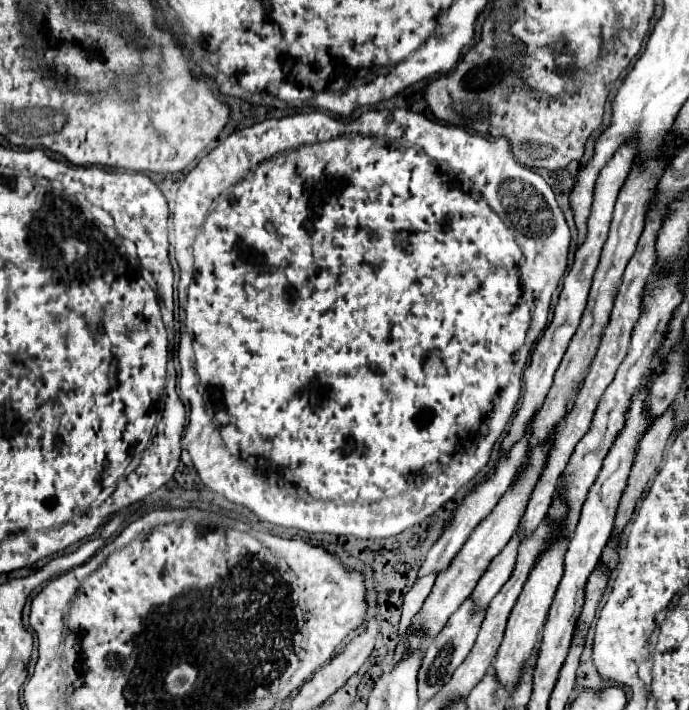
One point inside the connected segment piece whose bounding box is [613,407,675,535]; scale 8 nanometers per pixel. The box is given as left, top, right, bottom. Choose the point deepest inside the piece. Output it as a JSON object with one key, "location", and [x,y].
{"location":[651,448]}

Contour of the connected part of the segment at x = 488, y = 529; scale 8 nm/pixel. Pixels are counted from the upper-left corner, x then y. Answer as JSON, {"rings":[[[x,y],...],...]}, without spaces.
{"rings":[[[543,447],[543,451],[535,451],[535,459],[531,459],[531,467],[527,467],[527,475],[523,475],[523,479],[519,479],[519,483],[515,483],[515,487],[511,487],[503,499],[497,503],[497,507],[491,511],[491,515],[487,515],[471,533],[471,537],[467,539],[467,543],[463,545],[463,549],[457,553],[457,557],[451,561],[451,569],[447,569],[443,575],[437,575],[435,585],[425,601],[425,605],[421,607],[421,611],[413,617],[409,629],[399,635],[397,639],[397,649],[393,655],[393,665],[403,661],[409,655],[409,639],[413,635],[423,635],[425,639],[435,639],[435,635],[441,633],[441,629],[447,625],[449,617],[453,615],[453,611],[459,609],[459,605],[471,595],[471,591],[475,589],[477,581],[481,579],[481,575],[485,573],[487,565],[491,563],[491,559],[495,555],[499,555],[503,551],[503,547],[509,543],[509,539],[515,533],[515,527],[519,523],[519,515],[523,515],[523,507],[527,503],[527,495],[531,493],[531,487],[535,483],[535,479],[539,479],[539,467],[543,467],[543,459],[547,457],[547,447]]]}

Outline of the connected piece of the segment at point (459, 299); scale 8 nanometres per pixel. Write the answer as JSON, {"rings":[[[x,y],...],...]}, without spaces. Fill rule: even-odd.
{"rings":[[[312,109],[311,111],[288,114],[283,119],[267,119],[263,123],[257,123],[257,125],[241,129],[237,133],[229,135],[225,141],[221,141],[211,153],[207,153],[187,173],[183,185],[177,191],[173,223],[175,223],[175,257],[177,257],[179,265],[181,265],[181,275],[185,271],[185,261],[193,269],[193,277],[191,277],[191,283],[189,283],[189,289],[187,289],[187,307],[185,307],[185,313],[187,313],[185,325],[187,325],[187,333],[191,337],[183,335],[183,341],[181,341],[181,347],[179,347],[179,361],[181,361],[179,389],[181,389],[181,395],[188,403],[190,410],[185,435],[183,435],[183,445],[187,447],[187,451],[189,451],[189,455],[193,459],[193,465],[195,465],[201,481],[207,487],[215,489],[217,493],[225,495],[229,501],[245,505],[247,509],[251,509],[263,521],[269,521],[269,523],[283,521],[283,523],[287,523],[283,527],[293,527],[293,529],[307,531],[307,533],[331,533],[331,535],[347,535],[347,537],[359,537],[359,539],[393,537],[393,535],[399,535],[399,533],[403,533],[405,529],[409,529],[409,527],[413,527],[417,523],[423,523],[445,501],[449,501],[463,485],[473,481],[487,467],[491,449],[493,449],[495,441],[499,439],[503,427],[507,425],[507,421],[511,419],[511,415],[513,415],[513,411],[515,411],[515,407],[519,403],[521,375],[523,375],[523,371],[527,367],[527,359],[531,357],[531,351],[537,345],[537,339],[543,335],[543,331],[547,327],[553,291],[555,291],[555,287],[557,287],[557,283],[559,283],[559,279],[561,279],[561,275],[563,275],[563,271],[567,267],[567,251],[569,251],[571,243],[570,229],[567,227],[567,223],[565,223],[565,217],[563,217],[557,201],[555,201],[555,195],[553,195],[551,187],[547,185],[547,181],[541,175],[537,175],[529,167],[523,167],[523,165],[519,165],[515,161],[507,139],[501,137],[501,139],[491,139],[489,141],[485,137],[471,135],[471,133],[467,133],[461,127],[445,125],[442,122],[427,119],[424,113],[407,109],[369,109],[361,117],[351,119],[351,121],[341,121],[339,118],[329,117],[324,111]],[[489,199],[493,199],[497,203],[501,201],[501,213],[511,213],[511,215],[519,217],[519,223],[517,223],[515,231],[519,231],[519,227],[521,227],[523,253],[521,253],[519,243],[515,243],[515,233],[505,223],[503,215],[499,217],[489,207],[489,203],[487,203]],[[531,213],[543,213],[543,221],[541,219],[537,221],[537,215],[531,215]],[[391,399],[451,399],[451,403],[391,403]],[[319,485],[329,485],[329,491],[317,491],[315,487],[319,487]]]}

